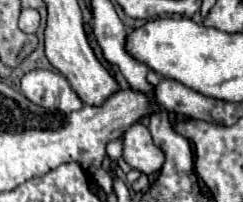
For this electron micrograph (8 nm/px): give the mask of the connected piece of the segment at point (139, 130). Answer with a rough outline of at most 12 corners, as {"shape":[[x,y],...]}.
{"shape":[[140,122],[124,132],[124,160],[144,174],[164,164]]}

